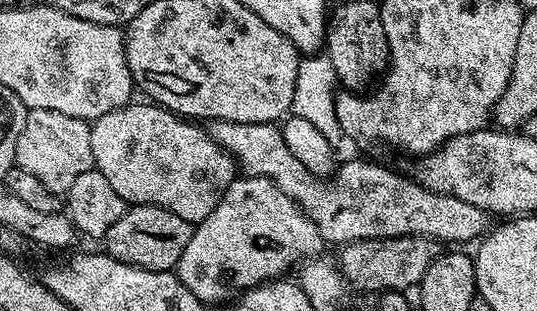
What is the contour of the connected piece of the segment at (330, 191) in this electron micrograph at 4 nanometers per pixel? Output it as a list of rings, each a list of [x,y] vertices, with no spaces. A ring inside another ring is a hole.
[[[212,120],[206,125],[207,134],[222,146],[235,159],[238,171],[248,176],[269,178],[305,213],[321,230],[321,238],[328,244],[342,246],[354,240],[388,240],[398,236],[429,236],[436,241],[472,240],[478,241],[488,231],[489,214],[470,202],[461,202],[461,198],[453,198],[449,194],[437,194],[428,188],[422,188],[414,179],[406,180],[398,176],[391,168],[383,164],[374,164],[371,160],[347,160],[338,165],[337,171],[324,178],[315,176],[293,154],[289,154],[289,146],[285,146],[282,131],[275,124],[250,124],[249,122],[225,122]]]

